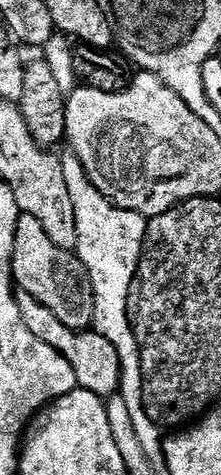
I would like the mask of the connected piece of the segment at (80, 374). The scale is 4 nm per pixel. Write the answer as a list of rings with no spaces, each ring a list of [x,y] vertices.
[[[17,290],[17,303],[19,312],[23,312],[23,324],[31,328],[31,333],[39,336],[43,344],[51,344],[55,352],[59,352],[71,364],[71,368],[77,377],[78,387],[82,390],[90,390],[93,394],[102,396],[113,396],[118,393],[121,385],[121,365],[119,364],[119,354],[111,345],[111,340],[107,340],[103,335],[89,330],[72,330],[67,328],[55,316],[55,312],[47,312],[43,304],[39,304],[31,295],[22,290]]]

